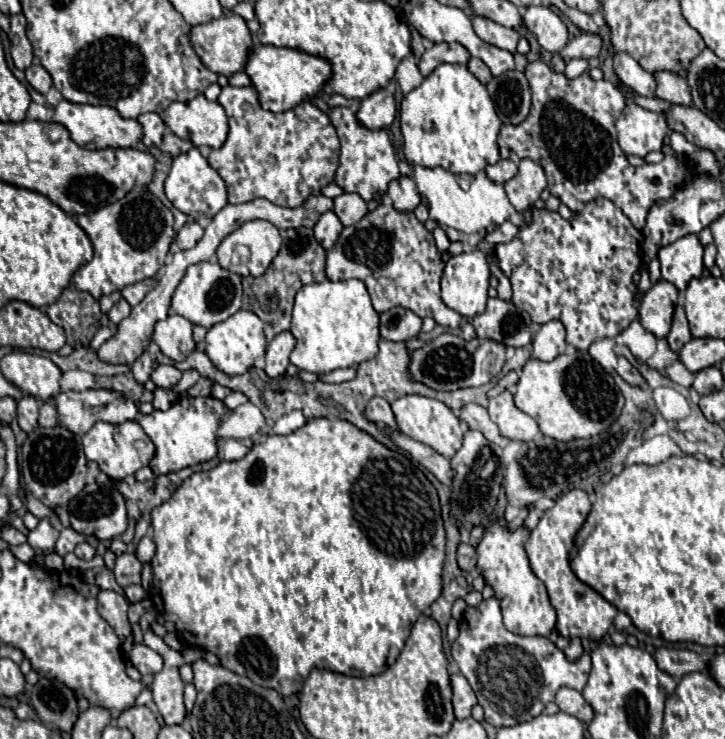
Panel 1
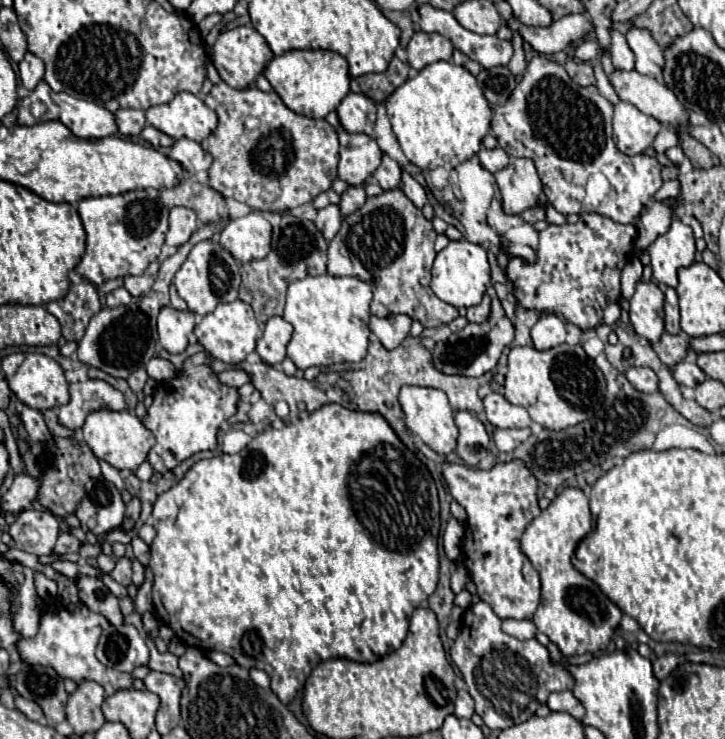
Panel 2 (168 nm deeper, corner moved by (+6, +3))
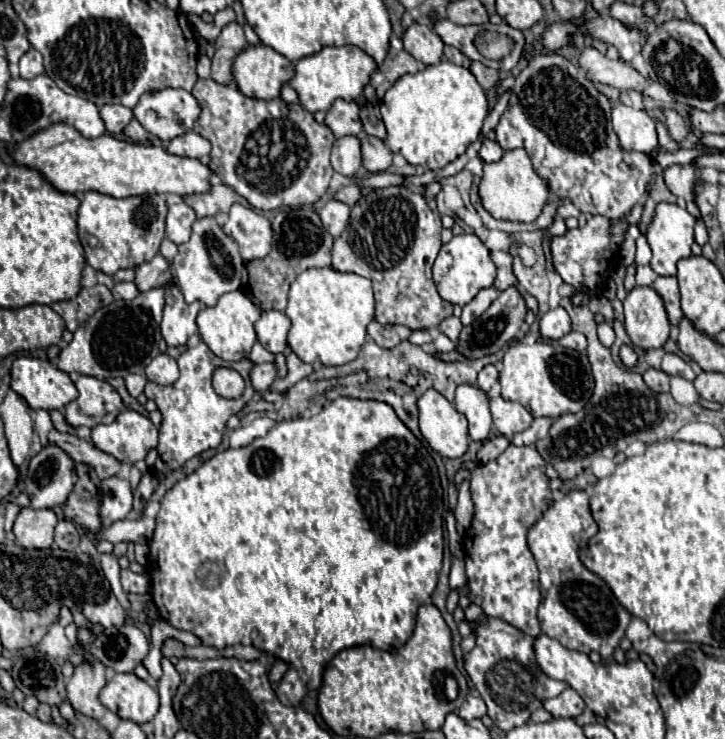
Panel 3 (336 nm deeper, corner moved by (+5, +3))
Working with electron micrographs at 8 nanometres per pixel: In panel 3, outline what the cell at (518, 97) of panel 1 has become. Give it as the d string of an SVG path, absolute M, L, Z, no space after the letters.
M473 61L471 67L469 67L469 71L475 75L475 79L479 81L479 85L481 85L483 89L493 89L493 87L501 81L497 69L489 69L489 67L485 67L485 65L479 63L479 61Z

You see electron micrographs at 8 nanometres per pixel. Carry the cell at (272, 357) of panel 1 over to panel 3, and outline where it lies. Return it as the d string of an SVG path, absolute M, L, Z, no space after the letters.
M265 311L261 319L255 323L257 339L263 343L265 349L271 353L283 353L287 347L287 333L289 333L291 321L283 311Z

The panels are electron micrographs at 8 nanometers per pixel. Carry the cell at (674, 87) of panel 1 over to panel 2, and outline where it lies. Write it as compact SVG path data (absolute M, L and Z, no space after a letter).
M628 29L626 33L628 45L636 55L636 71L642 75L650 75L658 81L662 81L662 49L656 45L652 35L646 29Z

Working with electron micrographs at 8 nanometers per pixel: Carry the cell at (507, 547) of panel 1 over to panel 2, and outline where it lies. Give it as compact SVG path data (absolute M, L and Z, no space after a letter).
M444 461L442 477L452 497L466 509L464 565L478 587L478 595L500 619L532 619L540 603L540 579L528 557L520 551L520 537L526 525L540 513L536 491L538 481L522 461L494 465L490 471L468 469L460 463Z

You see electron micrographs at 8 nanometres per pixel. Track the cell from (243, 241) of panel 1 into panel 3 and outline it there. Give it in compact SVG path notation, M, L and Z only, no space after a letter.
M235 203L229 211L229 221L223 225L223 231L239 243L241 257L247 261L263 259L271 251L271 223L249 207Z

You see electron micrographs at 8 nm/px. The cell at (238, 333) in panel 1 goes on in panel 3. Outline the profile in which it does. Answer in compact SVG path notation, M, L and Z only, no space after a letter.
M231 291L221 295L215 307L205 307L199 311L197 315L199 335L207 343L207 347L223 361L241 361L249 357L251 347L257 339L255 321L259 317L261 317L261 309L243 291Z

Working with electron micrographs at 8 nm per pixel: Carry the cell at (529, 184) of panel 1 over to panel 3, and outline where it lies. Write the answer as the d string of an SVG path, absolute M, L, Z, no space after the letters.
M523 149L505 151L503 157L495 163L483 165L483 175L479 183L479 197L481 205L495 217L495 219L509 219L509 221L535 221L549 199L547 181L539 177L529 161L529 155Z

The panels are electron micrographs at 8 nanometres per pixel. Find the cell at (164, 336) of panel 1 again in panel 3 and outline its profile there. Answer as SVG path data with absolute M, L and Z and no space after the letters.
M171 283L165 285L165 307L163 307L163 323L161 323L161 335L167 341L167 345L183 347L189 339L189 335L197 333L195 317L201 309L201 303L185 303L181 289Z

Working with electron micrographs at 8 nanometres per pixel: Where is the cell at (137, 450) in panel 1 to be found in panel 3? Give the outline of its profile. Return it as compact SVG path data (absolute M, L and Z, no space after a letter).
M125 409L113 423L97 425L91 431L91 441L121 463L125 461L135 465L145 461L149 449L157 447L157 427L149 421L149 417L133 409Z

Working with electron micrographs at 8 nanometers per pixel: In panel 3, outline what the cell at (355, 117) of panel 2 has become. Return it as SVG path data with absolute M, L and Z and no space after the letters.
M337 99L331 105L331 109L327 111L325 125L331 129L331 133L337 139L345 137L345 135L359 135L363 129L361 121L359 121L359 105Z

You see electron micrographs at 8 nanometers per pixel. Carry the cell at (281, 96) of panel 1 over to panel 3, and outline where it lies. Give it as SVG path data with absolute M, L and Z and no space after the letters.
M355 45L325 47L319 53L303 57L295 63L295 77L289 81L289 85L299 93L301 105L309 113L327 111L335 99L359 101L363 97L363 89L377 69L377 63Z

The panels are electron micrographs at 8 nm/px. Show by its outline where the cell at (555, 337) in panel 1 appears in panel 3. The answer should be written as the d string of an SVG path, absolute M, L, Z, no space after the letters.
M563 307L549 309L541 319L539 319L539 331L545 339L561 339L571 331L571 317Z

